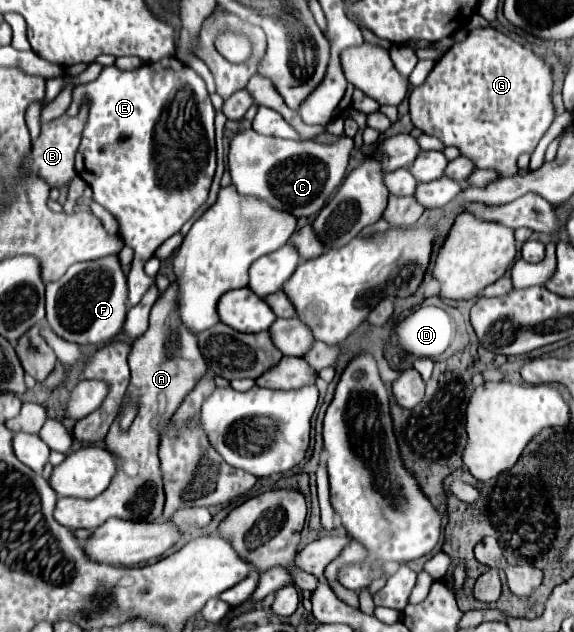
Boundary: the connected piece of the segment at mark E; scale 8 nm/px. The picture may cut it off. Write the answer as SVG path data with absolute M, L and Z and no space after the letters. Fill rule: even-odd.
M178 58L148 62L132 72L122 72L116 66L106 66L94 82L74 88L72 104L66 114L76 116L84 98L90 100L90 116L86 120L82 142L75 155L75 169L78 176L94 190L94 200L118 220L124 244L134 250L134 260L128 274L128 306L136 306L140 298L156 284L154 278L144 274L146 260L154 256L164 240L180 232L182 224L208 198L208 190L216 170L216 110L210 102L204 80L194 70L184 66Z

